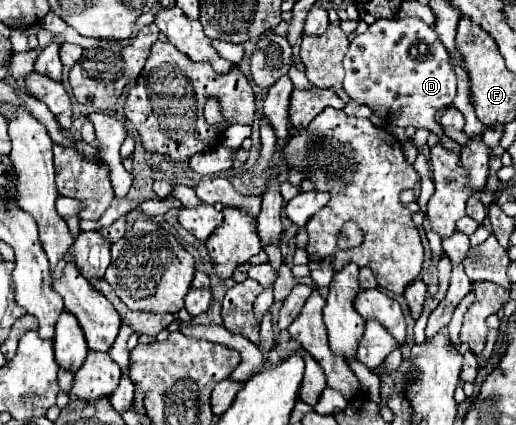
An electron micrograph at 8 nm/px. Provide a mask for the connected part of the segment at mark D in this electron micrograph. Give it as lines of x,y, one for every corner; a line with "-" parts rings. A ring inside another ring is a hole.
417,17
379,19
351,41
343,67
343,87
353,101
365,103
373,111
385,111
397,127
413,125
415,129
423,127
433,131
445,149
460,152
461,146
443,134
441,125
435,123
435,113
451,105
457,95
457,77
449,63
449,53
437,39
433,27

